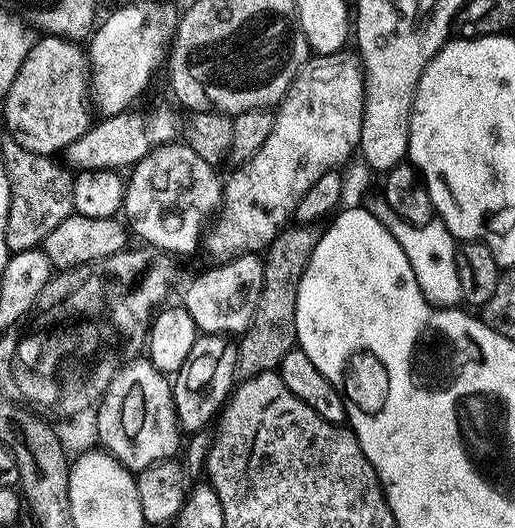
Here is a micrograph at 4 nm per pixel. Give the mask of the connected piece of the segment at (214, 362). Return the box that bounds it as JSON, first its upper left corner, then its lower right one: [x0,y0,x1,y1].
[174,334,237,434]

